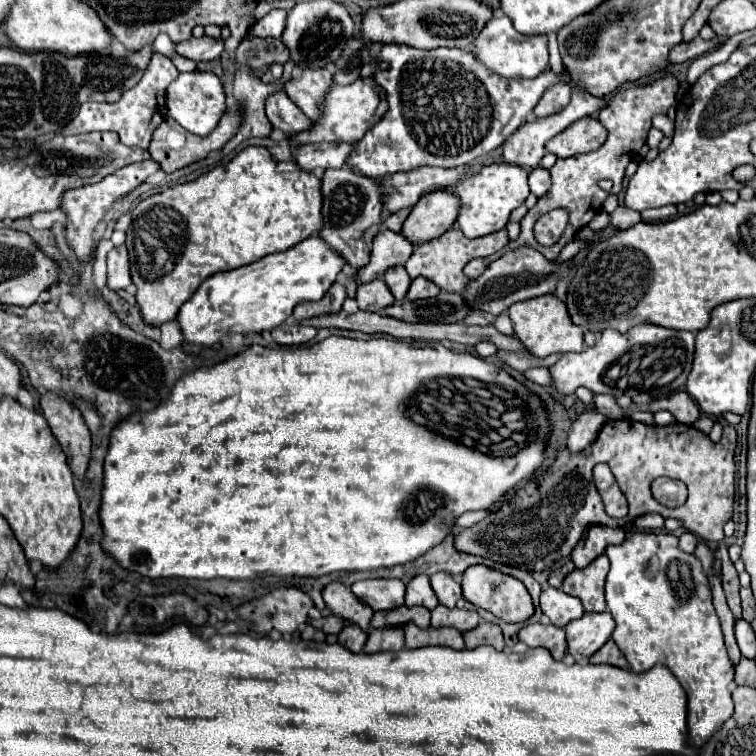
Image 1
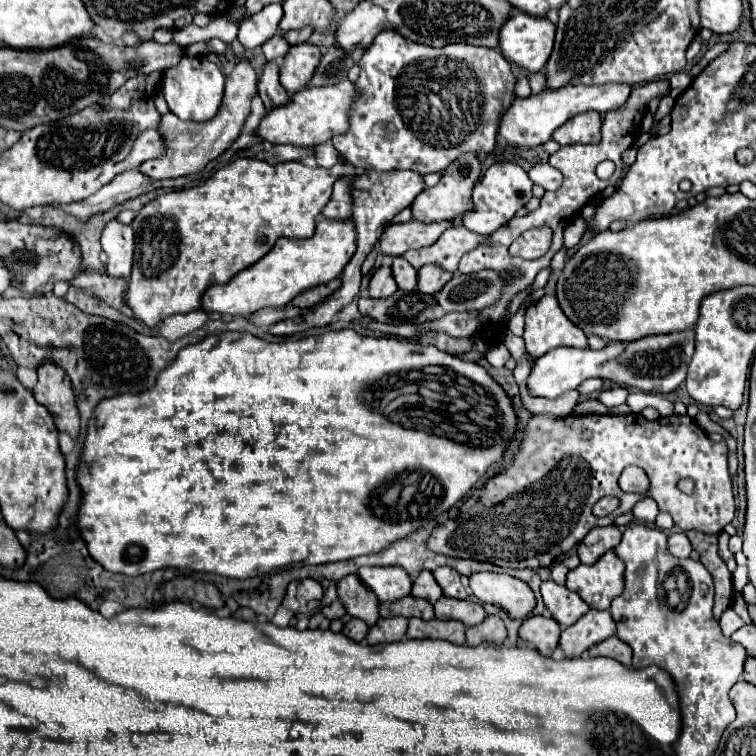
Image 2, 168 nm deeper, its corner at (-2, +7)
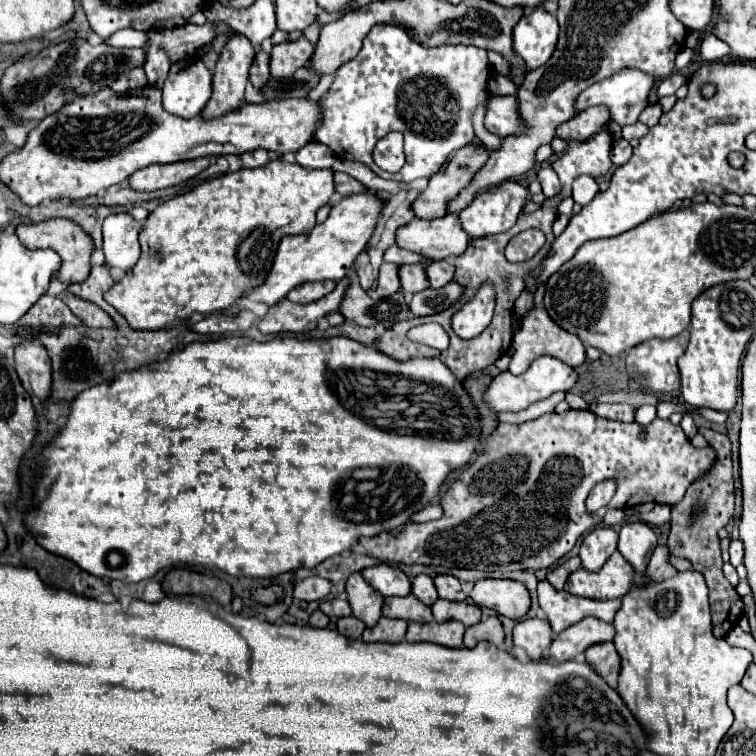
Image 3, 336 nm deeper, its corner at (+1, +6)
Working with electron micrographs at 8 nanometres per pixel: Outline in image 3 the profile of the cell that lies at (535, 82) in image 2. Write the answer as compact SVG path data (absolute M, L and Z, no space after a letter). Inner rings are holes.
M489 51L487 53L487 57L489 57L489 65L491 65L491 69L495 71L495 73L501 73L501 75L509 75L509 63L499 55L499 53L495 53L495 51Z

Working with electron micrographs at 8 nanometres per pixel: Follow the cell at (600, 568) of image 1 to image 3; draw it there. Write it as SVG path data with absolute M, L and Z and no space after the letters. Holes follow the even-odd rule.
M615 551L601 567L601 571L591 573L587 569L579 569L571 573L565 583L565 591L569 591L571 595L605 601L629 593L633 581L635 571L631 563L619 551Z

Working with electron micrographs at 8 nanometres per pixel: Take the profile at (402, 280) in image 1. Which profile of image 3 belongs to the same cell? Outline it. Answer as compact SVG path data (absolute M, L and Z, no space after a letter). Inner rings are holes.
M419 263L401 265L399 267L399 279L401 279L401 287L405 293L419 293L419 291L429 287L425 265L419 265Z

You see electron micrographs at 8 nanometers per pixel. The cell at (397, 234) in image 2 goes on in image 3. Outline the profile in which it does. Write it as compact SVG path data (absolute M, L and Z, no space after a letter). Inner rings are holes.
M445 215L441 219L419 219L397 231L397 245L407 251L415 251L429 261L443 261L461 255L469 245L467 233L461 227L457 215Z

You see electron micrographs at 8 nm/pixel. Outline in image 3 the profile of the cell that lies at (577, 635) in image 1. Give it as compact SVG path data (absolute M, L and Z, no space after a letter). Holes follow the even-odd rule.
M585 617L583 621L571 625L563 633L553 637L553 643L549 647L549 657L555 661L567 661L573 659L573 655L583 653L587 647L613 641L615 627L611 623L599 621L595 617Z

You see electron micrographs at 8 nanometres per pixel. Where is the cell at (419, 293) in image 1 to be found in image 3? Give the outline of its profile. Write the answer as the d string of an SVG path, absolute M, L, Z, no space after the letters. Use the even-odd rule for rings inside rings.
M431 261L427 267L427 277L433 289L441 289L443 285L447 285L453 279L455 273L455 265L451 261Z

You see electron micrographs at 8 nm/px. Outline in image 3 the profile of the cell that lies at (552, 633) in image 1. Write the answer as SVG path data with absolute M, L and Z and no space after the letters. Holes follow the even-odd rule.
M521 619L513 627L513 645L523 647L531 661L539 661L553 641L551 625L543 619Z

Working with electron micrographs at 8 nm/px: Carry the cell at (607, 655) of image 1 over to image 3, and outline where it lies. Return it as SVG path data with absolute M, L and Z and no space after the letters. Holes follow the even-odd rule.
M597 643L585 651L585 661L603 677L603 681L617 689L617 675L619 675L619 653L613 643Z

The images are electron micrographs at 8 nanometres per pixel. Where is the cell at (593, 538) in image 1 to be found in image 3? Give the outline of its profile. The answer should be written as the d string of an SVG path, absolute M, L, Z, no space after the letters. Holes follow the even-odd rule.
M597 527L585 535L579 549L579 557L587 571L599 571L615 549L617 549L617 531L611 527Z

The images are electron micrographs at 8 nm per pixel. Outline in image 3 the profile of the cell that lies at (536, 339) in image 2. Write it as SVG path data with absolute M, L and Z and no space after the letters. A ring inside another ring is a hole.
M535 307L527 315L521 317L521 323L519 323L517 331L513 333L513 349L515 349L515 355L511 357L511 363L509 363L509 371L513 375L521 375L541 355L557 357L571 367L579 367L585 361L585 347L579 341L579 337L563 331L555 321L551 321L551 317L547 315L547 311L543 307Z

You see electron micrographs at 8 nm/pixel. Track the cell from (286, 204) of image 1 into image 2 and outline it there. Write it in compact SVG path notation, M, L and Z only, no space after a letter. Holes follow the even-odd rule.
M236 158L220 168L202 186L160 194L148 202L132 220L134 266L126 302L146 326L156 326L172 314L188 314L200 308L200 298L210 284L226 284L236 272L258 262L272 250L278 238L310 238L316 218L328 204L334 180L354 176L352 164L338 162L332 168L308 168L302 162L282 162L276 166L258 158Z

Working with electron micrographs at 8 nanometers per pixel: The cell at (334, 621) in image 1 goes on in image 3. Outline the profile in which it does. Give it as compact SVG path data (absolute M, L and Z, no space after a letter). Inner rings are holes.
M339 597L323 601L319 609L321 609L325 615L329 615L329 617L345 617L345 615L351 615L349 601L347 601L347 599L339 599Z

